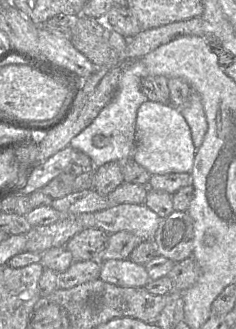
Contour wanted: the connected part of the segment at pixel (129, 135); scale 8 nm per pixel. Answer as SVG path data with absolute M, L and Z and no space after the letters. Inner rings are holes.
M142 59L125 64L115 97L84 130L71 140L69 146L89 156L94 170L108 162L123 162L132 157L137 111L139 106L148 100L140 88L141 80L145 76L147 76L147 70Z

